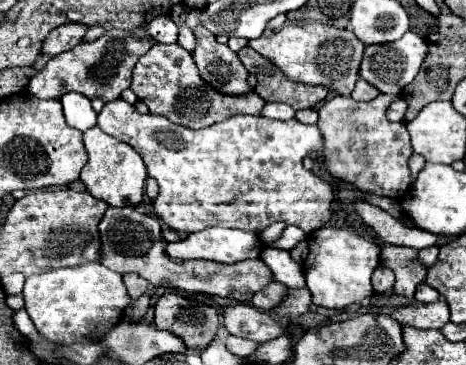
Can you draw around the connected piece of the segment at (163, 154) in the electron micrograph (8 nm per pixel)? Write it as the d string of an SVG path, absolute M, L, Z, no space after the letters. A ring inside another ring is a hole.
M117 98L103 106L97 126L117 140L127 142L141 154L149 176L159 182L159 196L151 202L151 210L169 228L181 234L190 234L213 226L261 232L271 222L295 224L303 228L305 234L311 234L331 218L331 184L323 182L313 172L307 172L303 168L303 158L307 154L323 152L323 136L315 124L303 124L295 118L283 122L265 116L233 116L201 130L189 130L185 126L169 122L165 116L159 114L139 114L135 106Z

